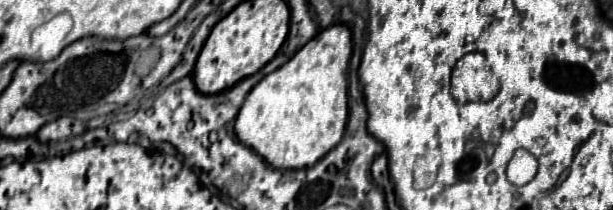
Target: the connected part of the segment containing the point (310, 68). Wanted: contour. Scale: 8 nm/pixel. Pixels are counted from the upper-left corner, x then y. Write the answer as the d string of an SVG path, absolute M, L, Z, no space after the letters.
M330 26L320 30L302 50L298 50L284 66L262 78L246 96L236 120L234 136L254 152L258 152L272 168L300 170L314 166L342 138L348 122L348 82L346 70L352 54L352 34L346 26Z

